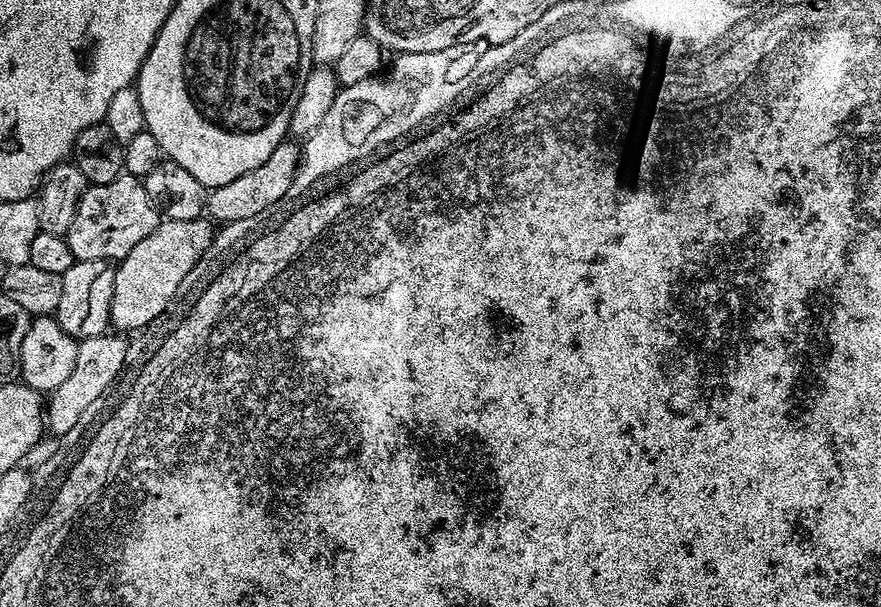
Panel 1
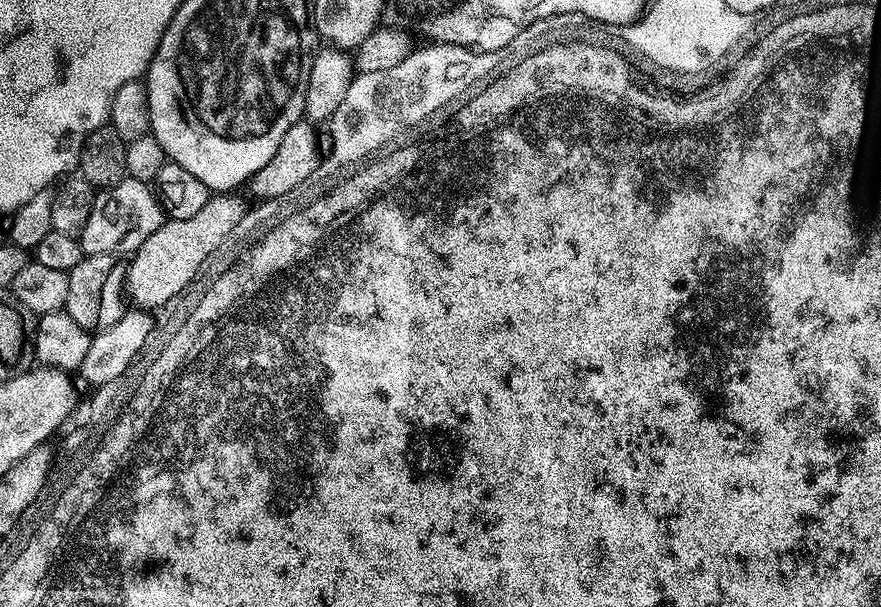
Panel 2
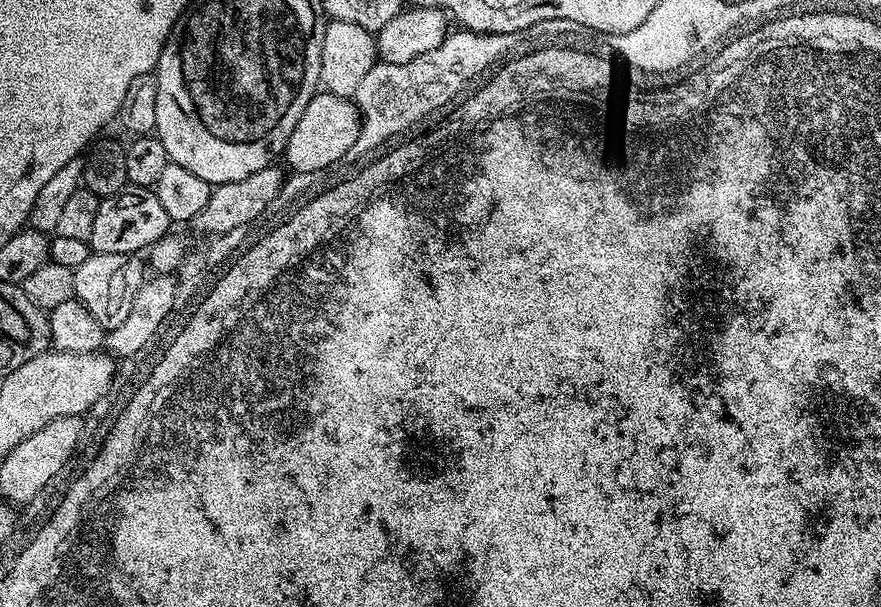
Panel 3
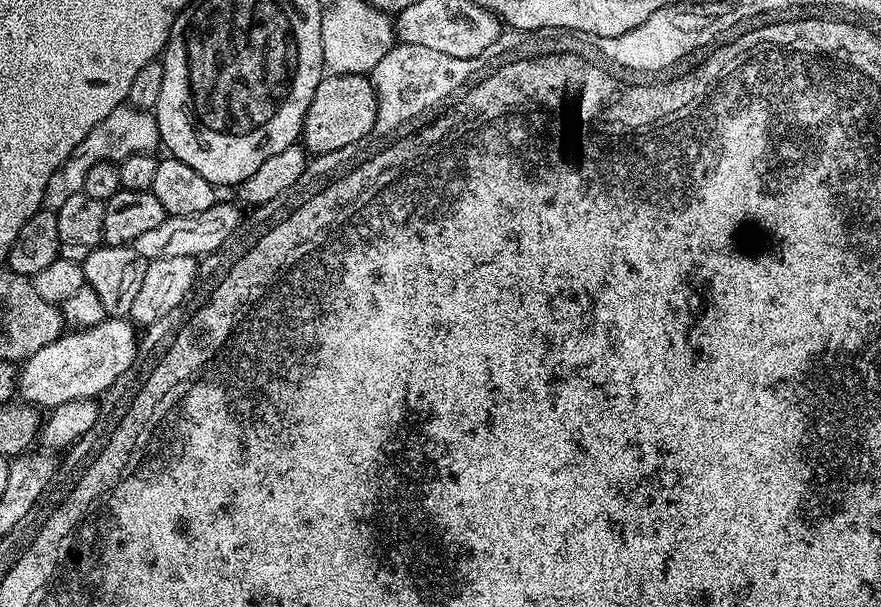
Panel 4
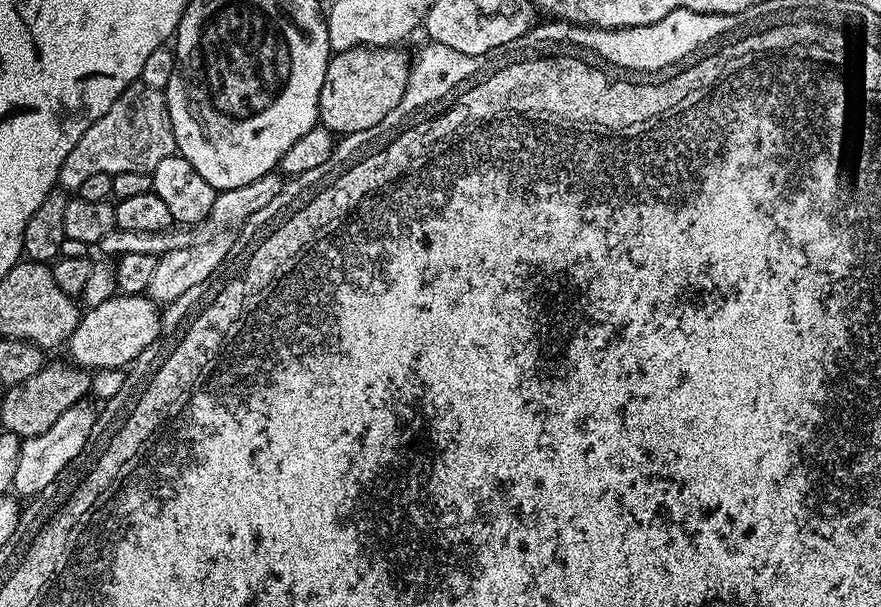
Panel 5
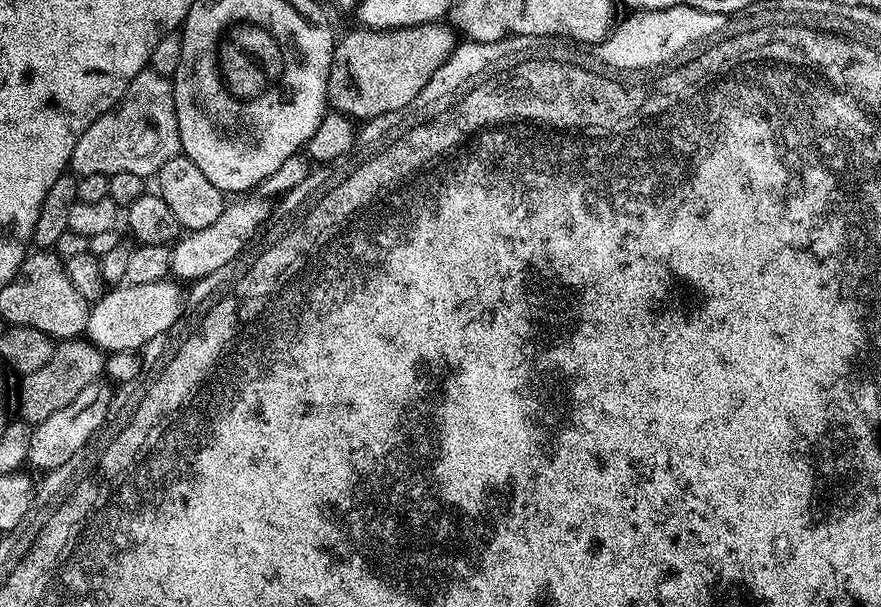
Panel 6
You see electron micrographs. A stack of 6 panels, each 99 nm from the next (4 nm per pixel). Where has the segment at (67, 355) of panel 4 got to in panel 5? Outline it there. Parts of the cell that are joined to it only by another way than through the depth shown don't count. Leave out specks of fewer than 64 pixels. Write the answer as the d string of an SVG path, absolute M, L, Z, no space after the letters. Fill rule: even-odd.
M125 295L123 299L113 298L102 302L102 306L87 309L66 341L66 349L68 348L69 354L72 355L71 363L85 370L127 369L141 350L150 344L147 330L140 328L139 324L140 301L142 300L139 295ZM120 300L124 301L124 304ZM124 316L129 320L128 328L124 328Z

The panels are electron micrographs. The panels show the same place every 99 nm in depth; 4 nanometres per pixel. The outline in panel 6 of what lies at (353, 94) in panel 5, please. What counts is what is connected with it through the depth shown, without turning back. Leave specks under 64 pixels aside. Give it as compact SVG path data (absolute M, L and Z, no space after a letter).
M444 22L384 31L365 26L357 29L357 32L348 30L343 33L348 44L343 44L341 39L335 41L334 46L340 50L340 68L336 68L336 76L328 76L328 98L335 111L348 116L348 108L344 108L344 56L348 56L352 76L356 76L356 84L360 84L360 100L356 100L356 112L360 112L356 120L360 122L402 110L402 106L410 106L426 82L430 82L433 74L452 57L458 47L457 33Z

